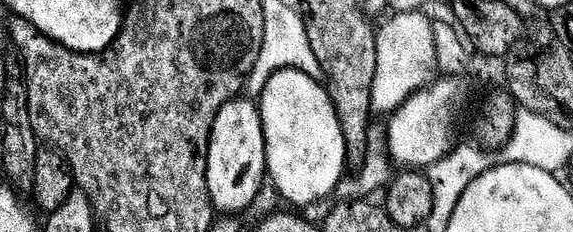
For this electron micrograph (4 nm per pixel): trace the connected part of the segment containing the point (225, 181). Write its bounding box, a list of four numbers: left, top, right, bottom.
[208,98,267,214]

